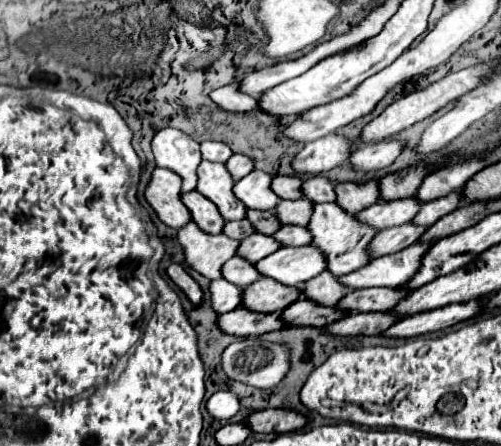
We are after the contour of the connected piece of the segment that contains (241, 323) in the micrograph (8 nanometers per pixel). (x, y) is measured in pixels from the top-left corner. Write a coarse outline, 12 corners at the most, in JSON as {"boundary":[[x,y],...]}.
{"boundary":[[239,307],[221,315],[229,335],[259,337],[283,329],[281,313]]}

